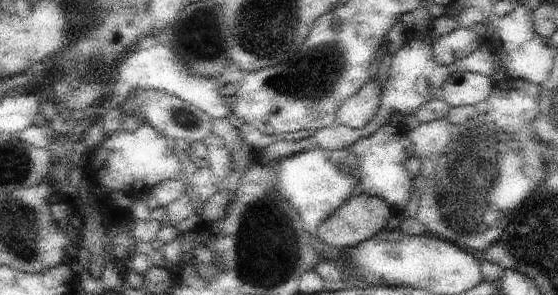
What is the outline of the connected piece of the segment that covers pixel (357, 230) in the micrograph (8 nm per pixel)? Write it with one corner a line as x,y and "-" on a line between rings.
364,192
359,196
352,196
341,208
332,212
329,218
321,221
316,233
326,245
348,250
381,232
391,216
391,207
385,200

